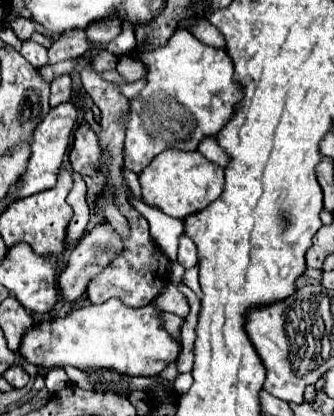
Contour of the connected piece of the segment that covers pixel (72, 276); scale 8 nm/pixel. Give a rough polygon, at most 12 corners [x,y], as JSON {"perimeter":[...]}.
{"perimeter":[[108,222],[86,232],[58,274],[60,296],[74,302],[122,250]]}

